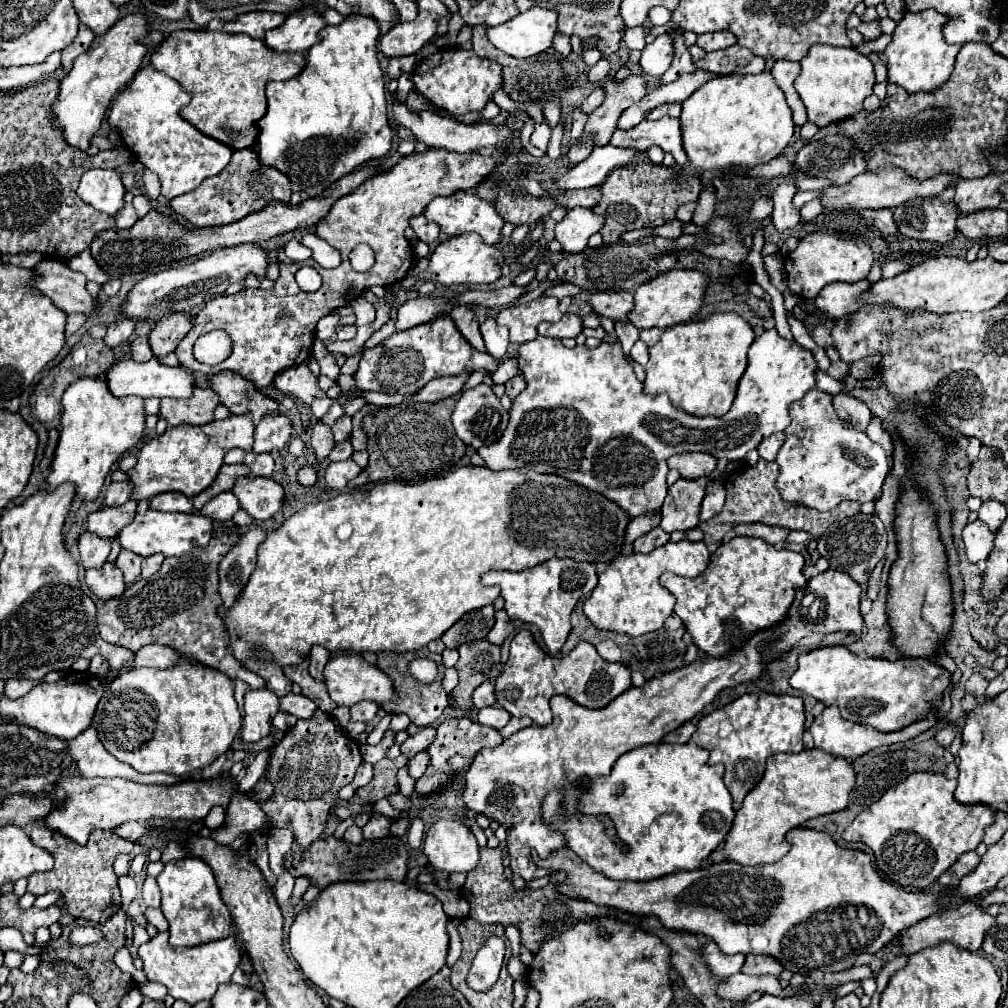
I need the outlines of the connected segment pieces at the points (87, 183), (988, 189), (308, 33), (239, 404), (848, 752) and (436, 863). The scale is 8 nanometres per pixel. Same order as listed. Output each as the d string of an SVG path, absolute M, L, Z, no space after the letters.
M90 169L82 175L78 195L94 209L116 215L124 205L124 185L116 169Z
M980 177L980 179L960 179L956 185L954 203L962 215L976 213L982 209L996 209L1002 203L998 187L1004 185L1004 177Z
M302 9L286 17L280 29L266 33L264 45L276 53L306 53L316 41L320 41L318 31L326 21L312 9Z
M220 371L208 379L212 391L220 397L220 403L230 409L230 413L250 411L256 423L264 413L276 413L278 409L278 403L272 397L264 395L250 379L242 377L240 373Z
M826 707L810 725L810 733L814 737L814 747L816 749L822 749L826 751L828 755L834 755L834 757L842 757L842 759L856 759L864 753L868 753L870 749L876 749L876 747L882 747L882 745L892 745L892 743L898 743L898 741L908 741L920 733L924 733L926 729L930 729L932 725L936 723L936 713L930 713L928 717L896 731L896 733L880 733L878 729L874 727L868 727L868 725L860 725L860 723L850 723L846 719L840 717L840 711L836 707Z
M438 821L424 837L424 855L434 869L468 873L478 865L478 843L470 827L460 821Z

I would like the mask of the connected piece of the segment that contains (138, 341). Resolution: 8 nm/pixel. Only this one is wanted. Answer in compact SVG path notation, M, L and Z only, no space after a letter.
M136 337L130 343L130 359L136 361L136 363L142 363L142 361L150 361L152 359L148 337Z

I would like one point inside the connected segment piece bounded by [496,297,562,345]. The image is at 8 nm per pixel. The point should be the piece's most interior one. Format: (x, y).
(522, 320)

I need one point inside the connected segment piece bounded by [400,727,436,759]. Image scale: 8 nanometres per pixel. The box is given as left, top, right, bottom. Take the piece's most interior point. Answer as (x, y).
(419, 741)

